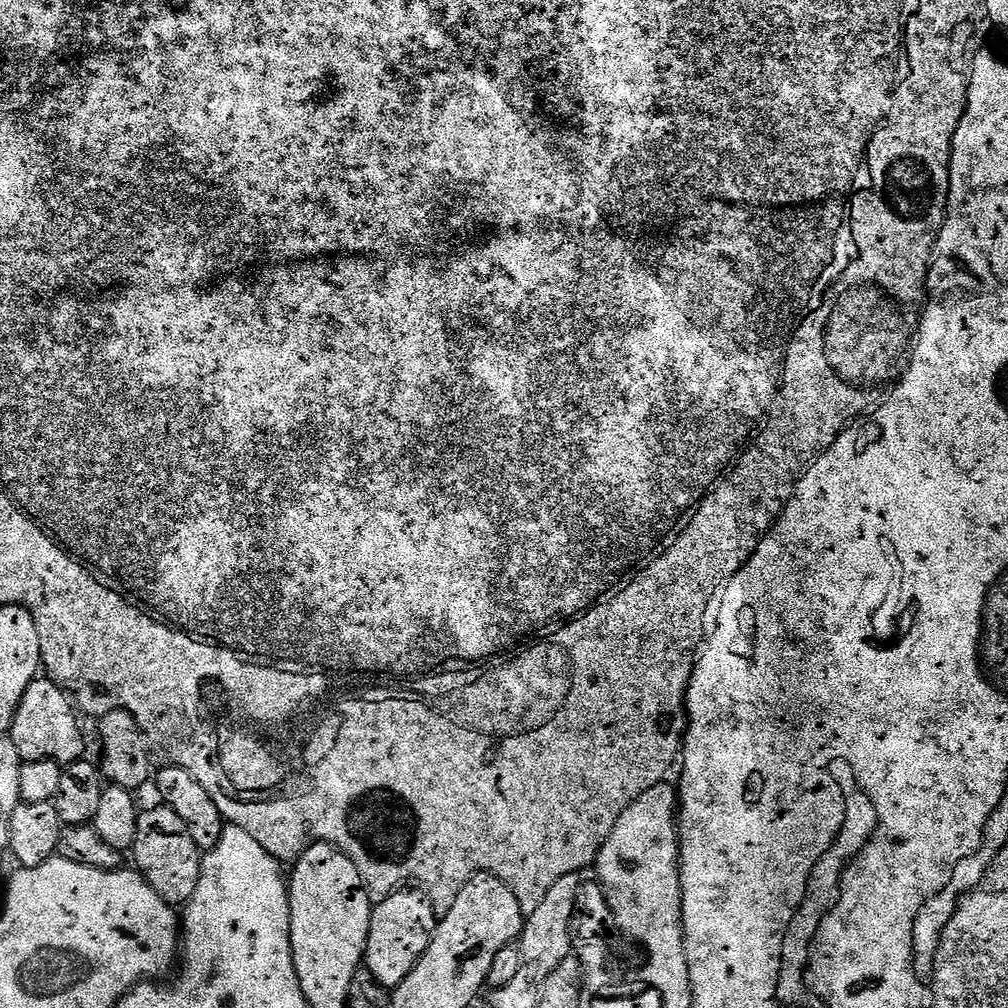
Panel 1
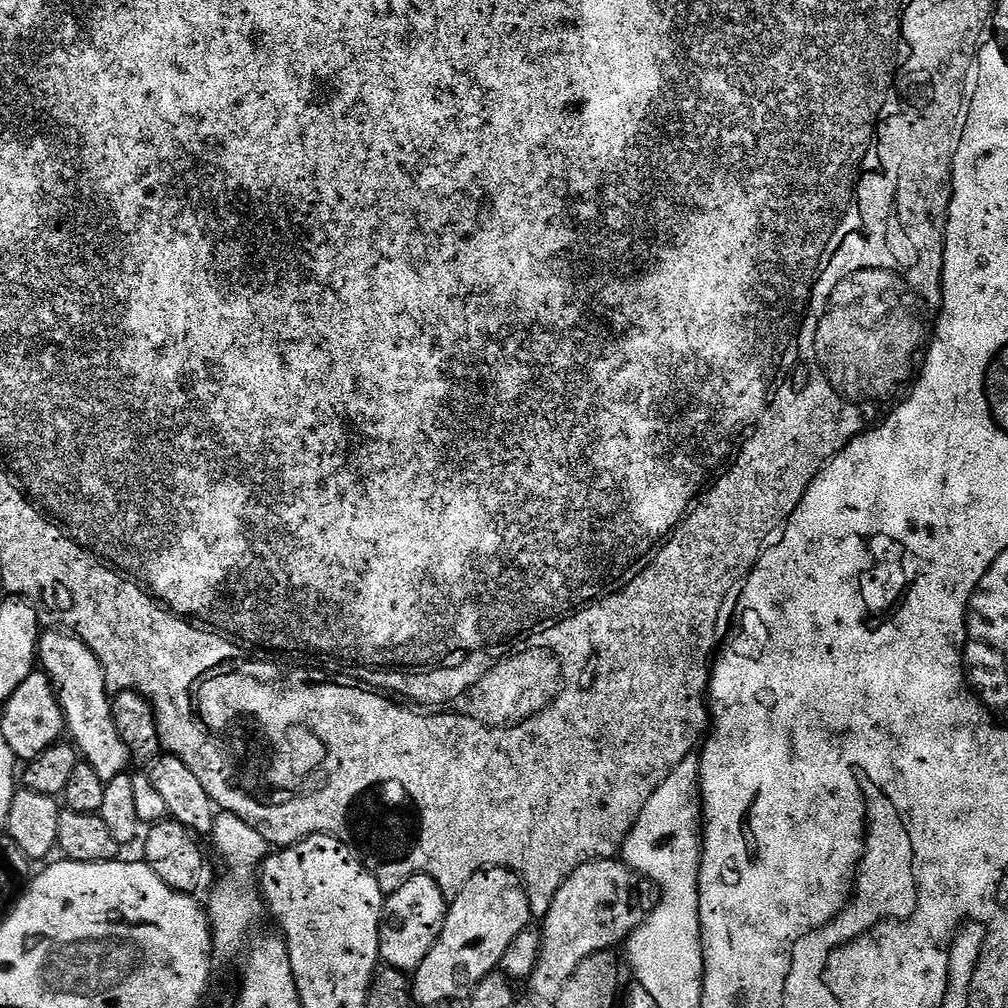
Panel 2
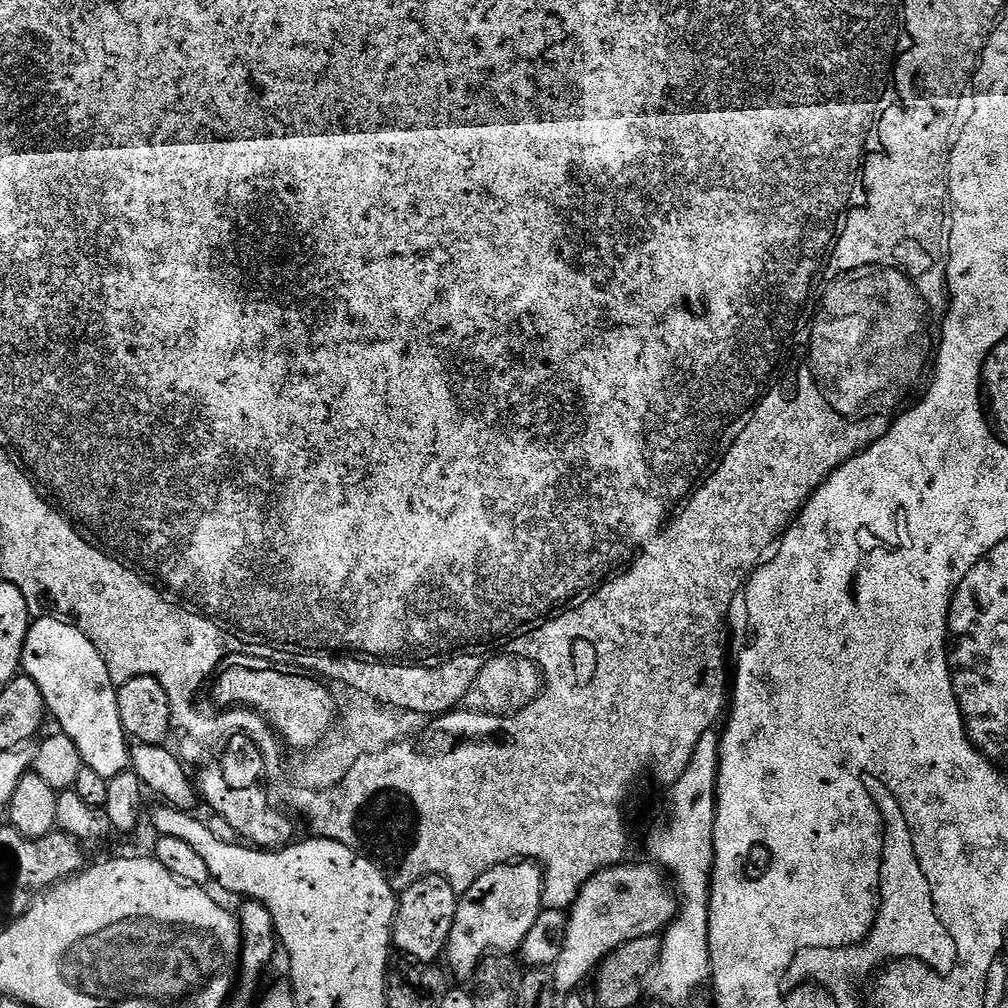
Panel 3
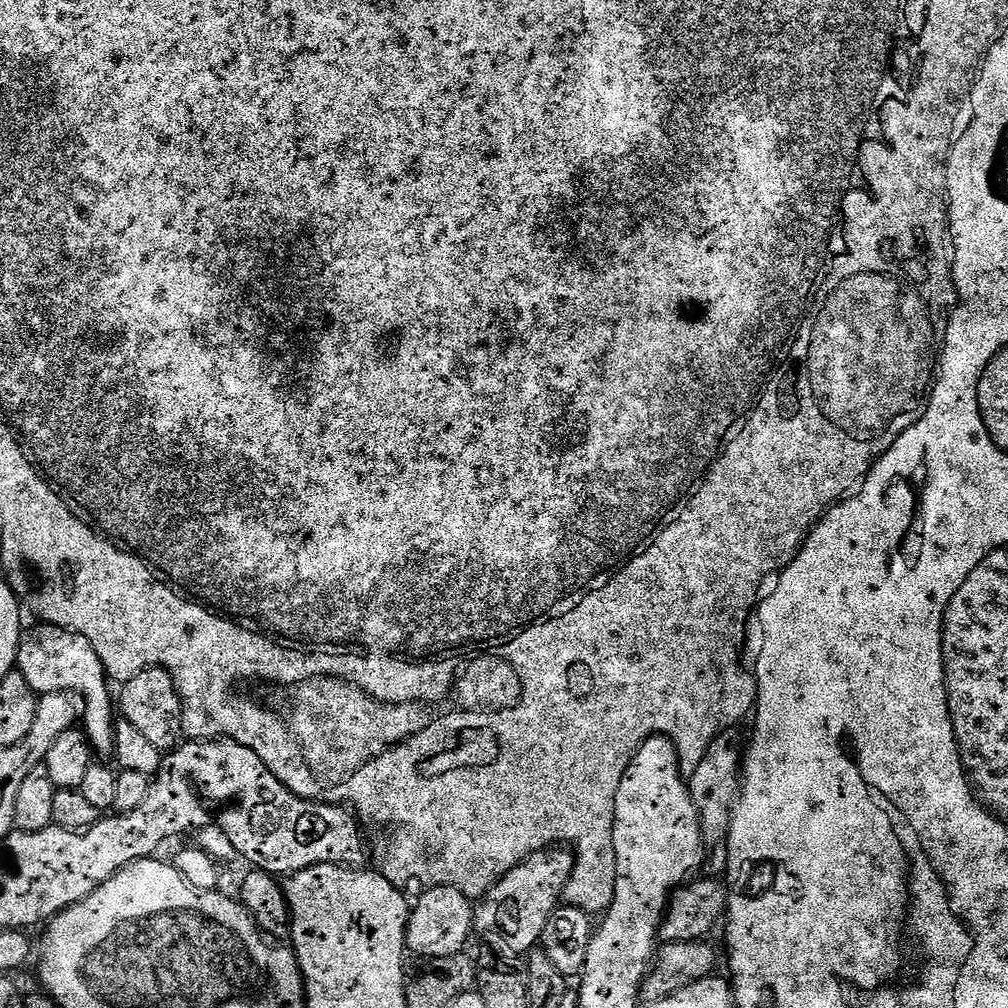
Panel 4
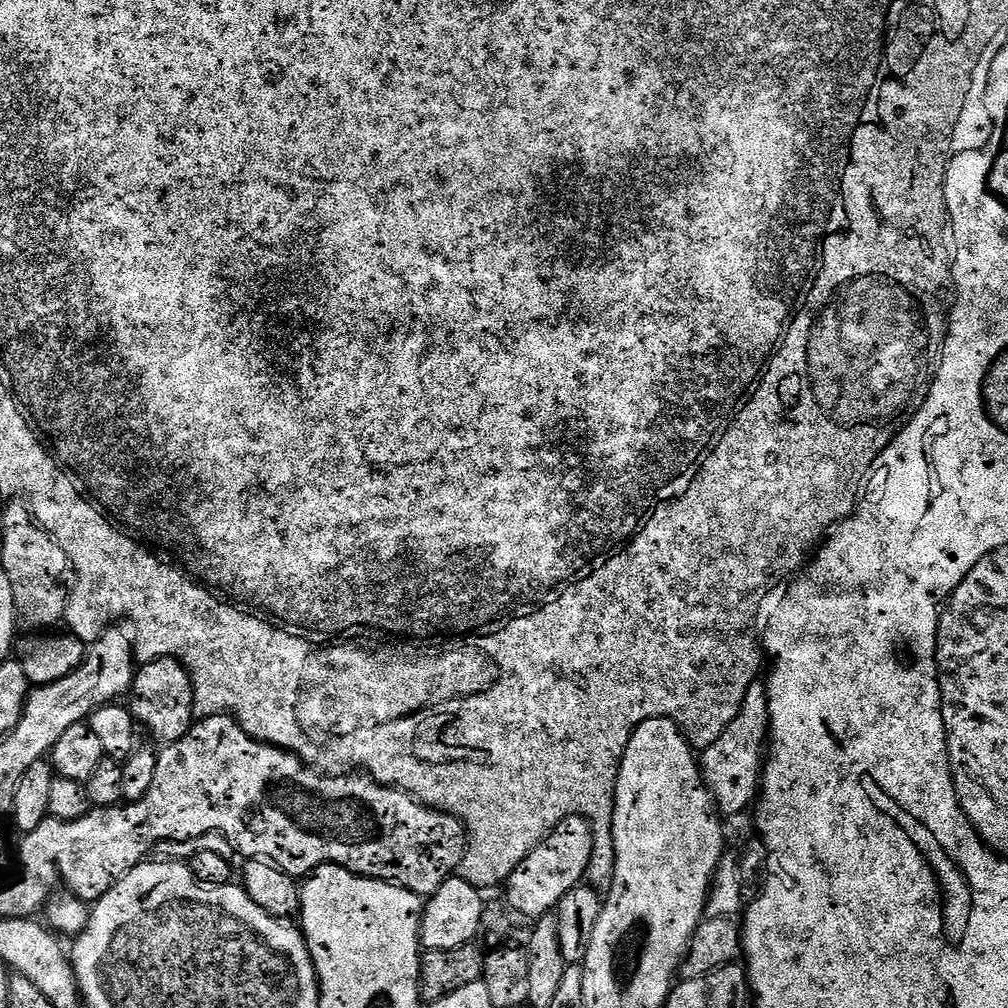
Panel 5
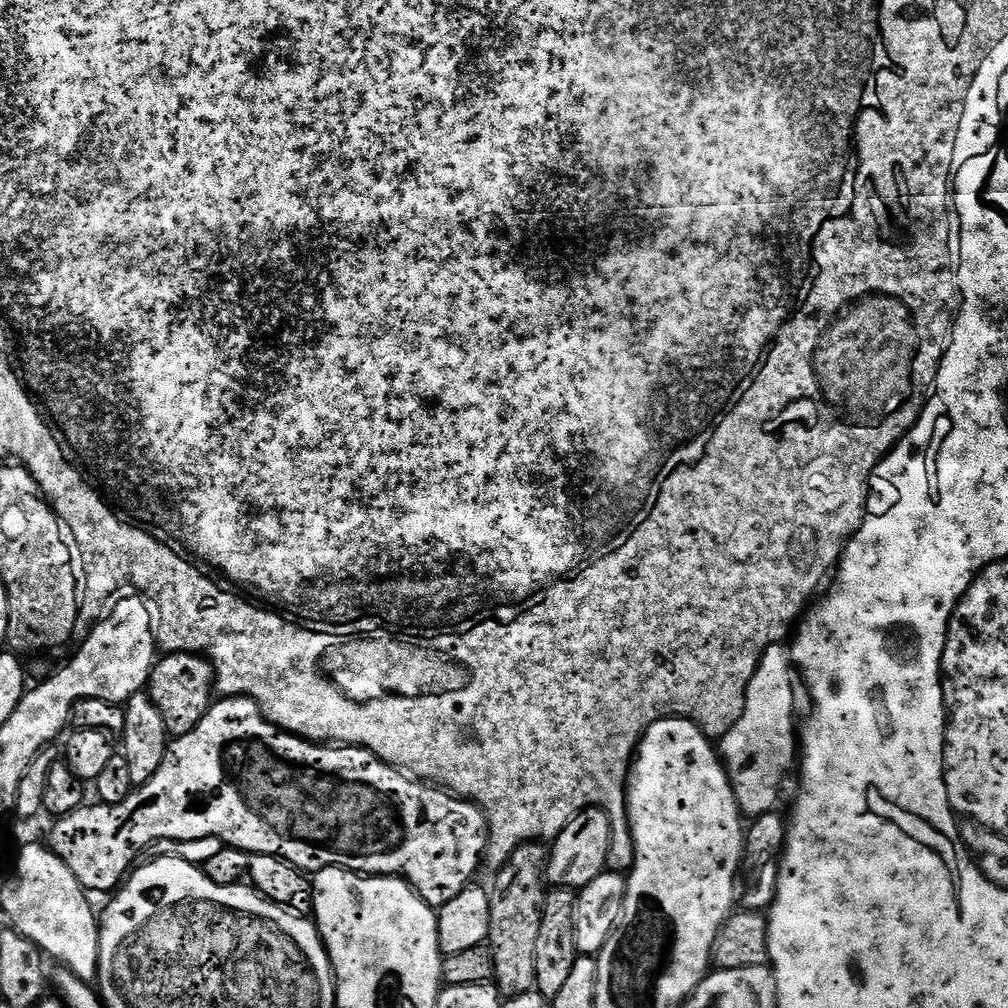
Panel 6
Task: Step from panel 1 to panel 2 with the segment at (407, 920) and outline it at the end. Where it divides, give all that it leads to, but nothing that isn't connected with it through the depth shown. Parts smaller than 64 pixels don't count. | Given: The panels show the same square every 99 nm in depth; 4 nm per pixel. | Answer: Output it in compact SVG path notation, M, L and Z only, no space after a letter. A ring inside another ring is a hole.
M411 876L398 890L394 890L385 899L384 919L380 921L380 958L387 967L396 968L405 974L415 973L416 967L430 954L430 950L440 941L444 917L448 914L450 900L438 886L438 882L429 876Z

